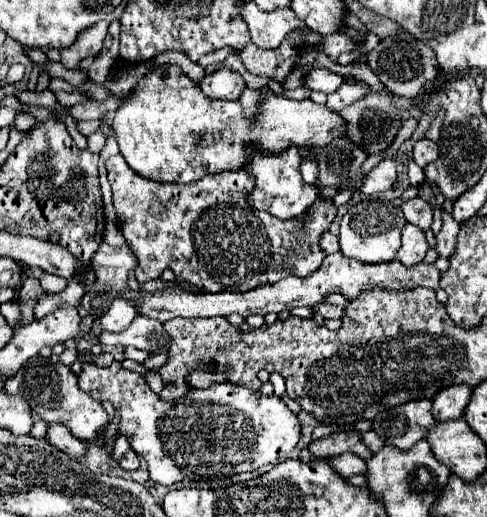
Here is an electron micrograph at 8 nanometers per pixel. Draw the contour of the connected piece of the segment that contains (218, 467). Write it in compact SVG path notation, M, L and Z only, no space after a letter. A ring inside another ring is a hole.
M85 362L83 370L77 374L79 386L95 400L109 400L119 412L119 434L125 436L131 448L143 456L149 464L149 476L157 484L171 486L181 480L217 480L227 478L231 474L249 472L265 464L277 464L297 446L299 442L299 420L287 408L287 404L277 396L263 396L261 392L253 392L245 386L237 386L231 382L213 384L207 390L189 388L185 396L177 400L163 400L155 394L149 384L143 380L139 372L127 370L121 362L113 362L107 368L101 368L93 362Z

